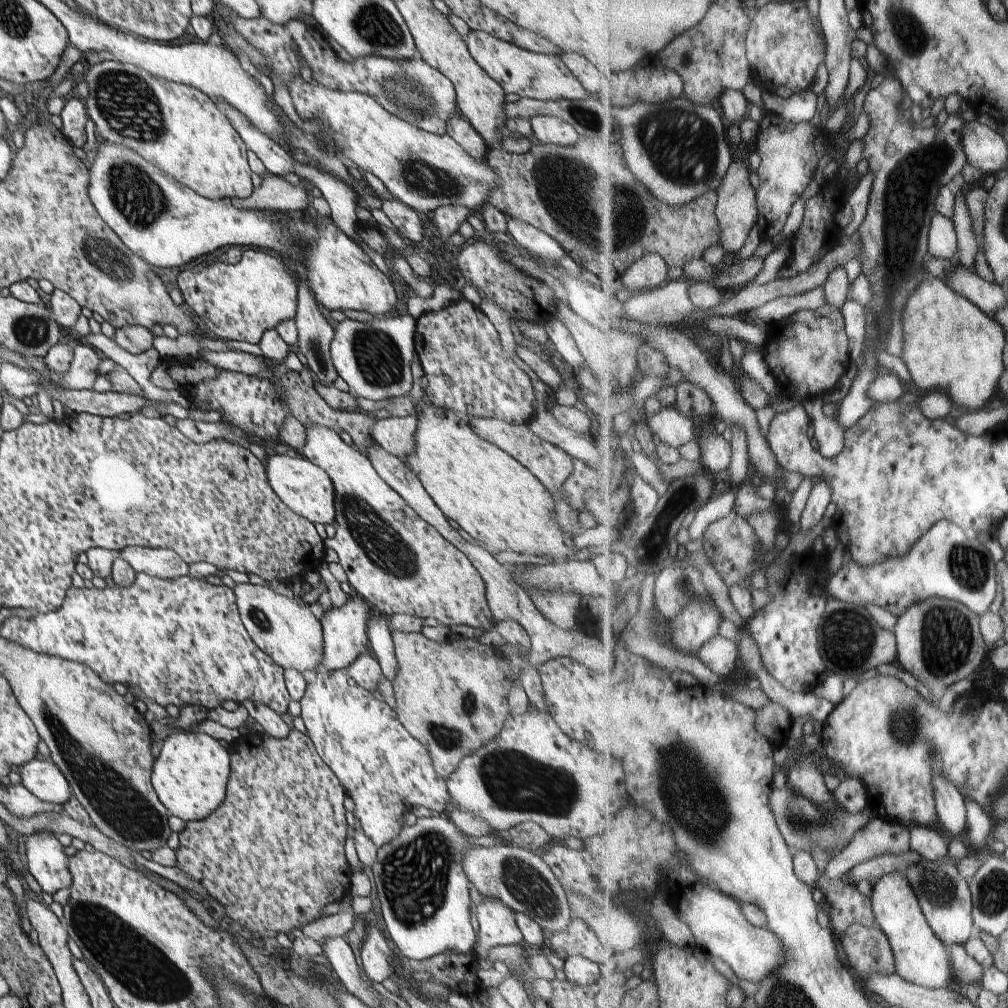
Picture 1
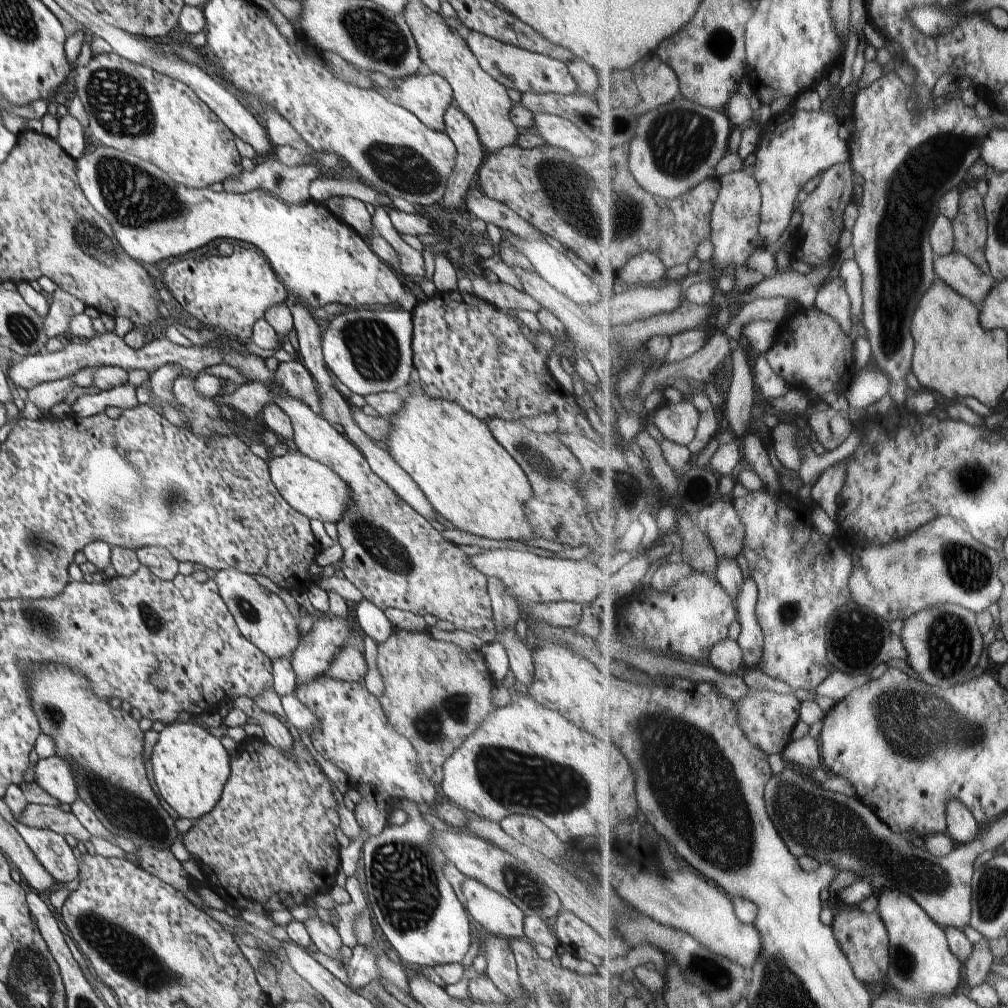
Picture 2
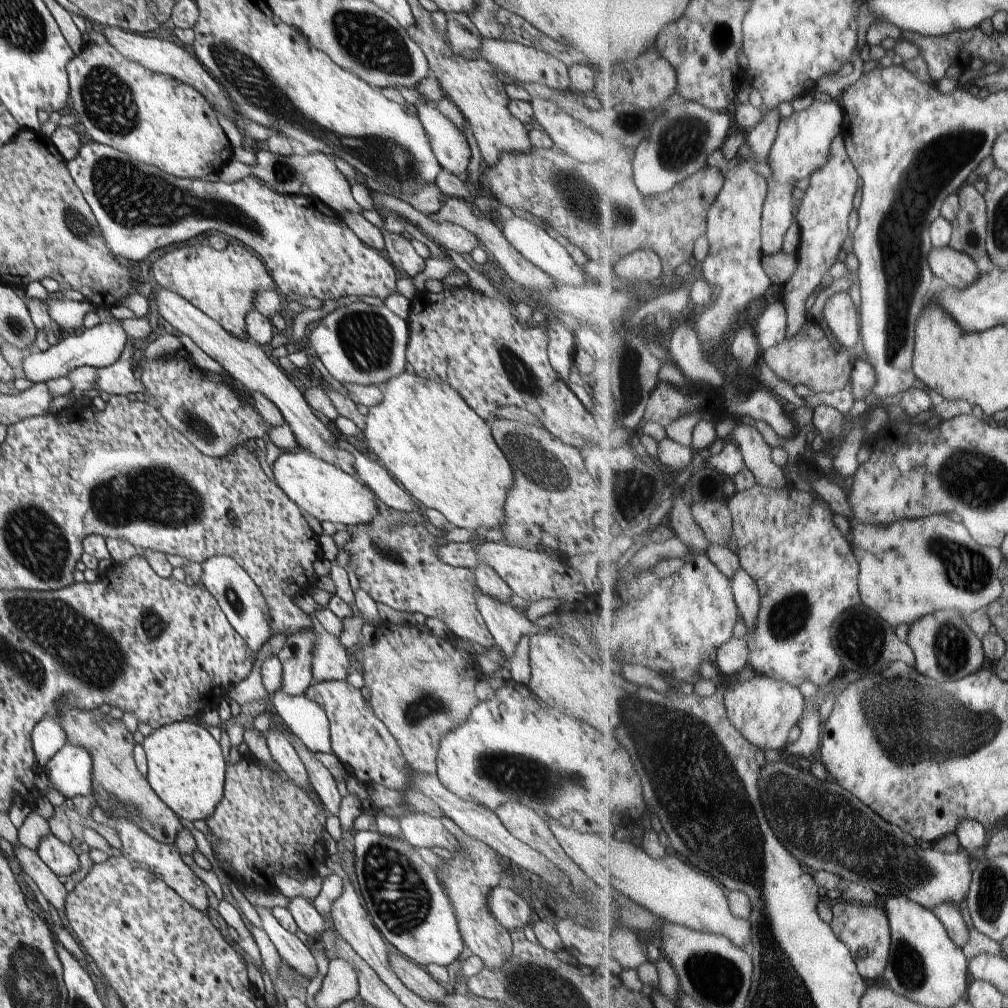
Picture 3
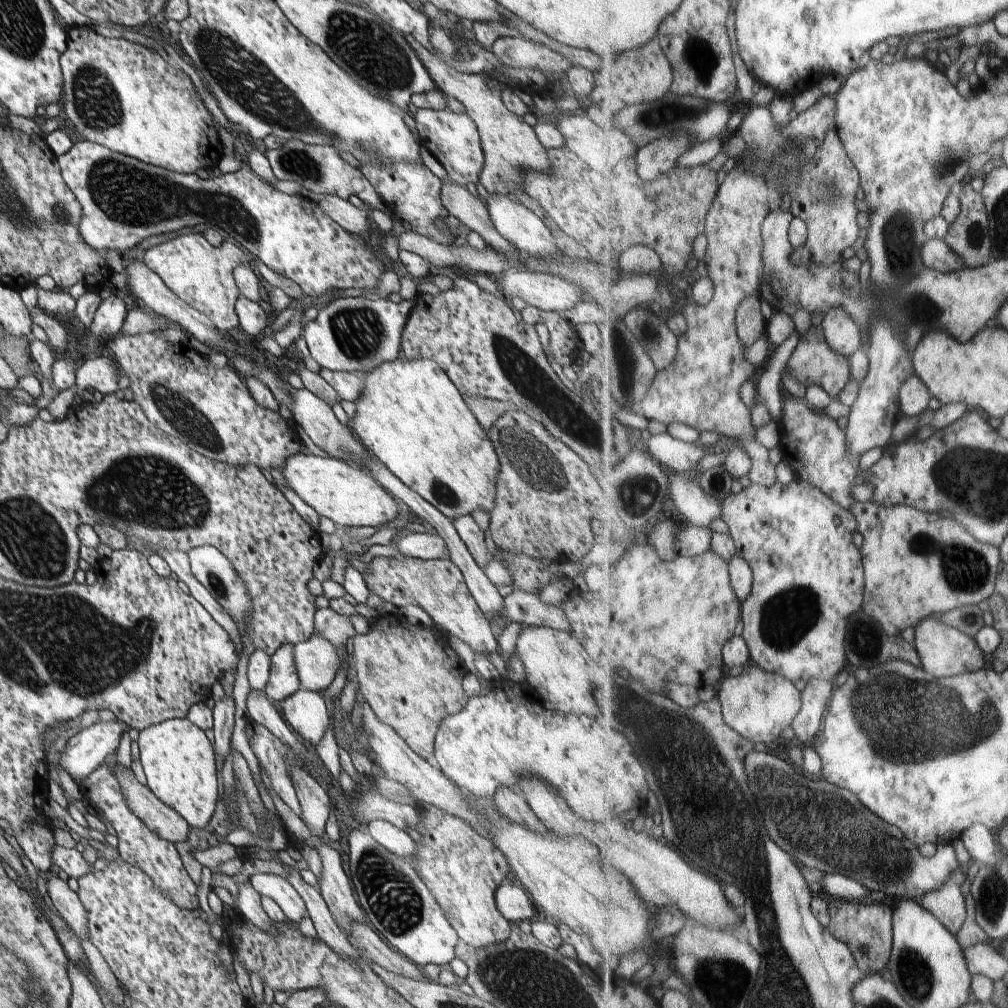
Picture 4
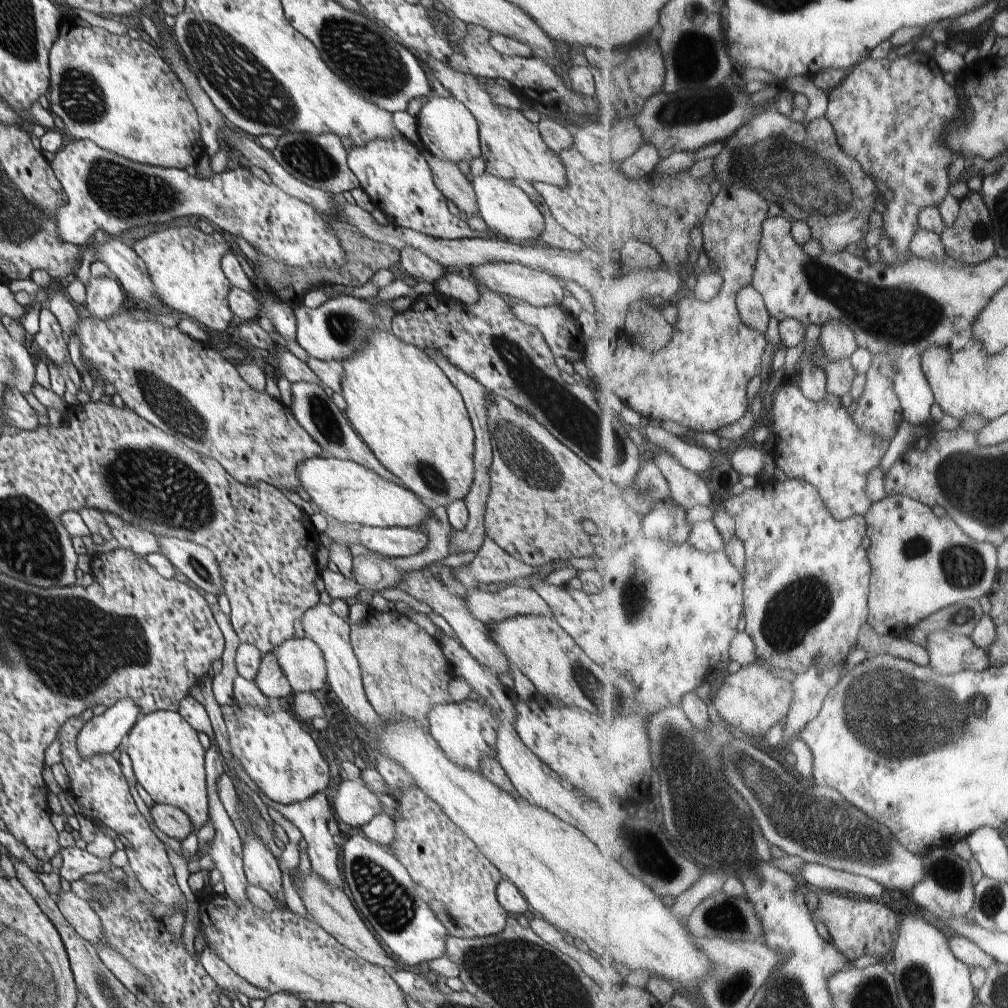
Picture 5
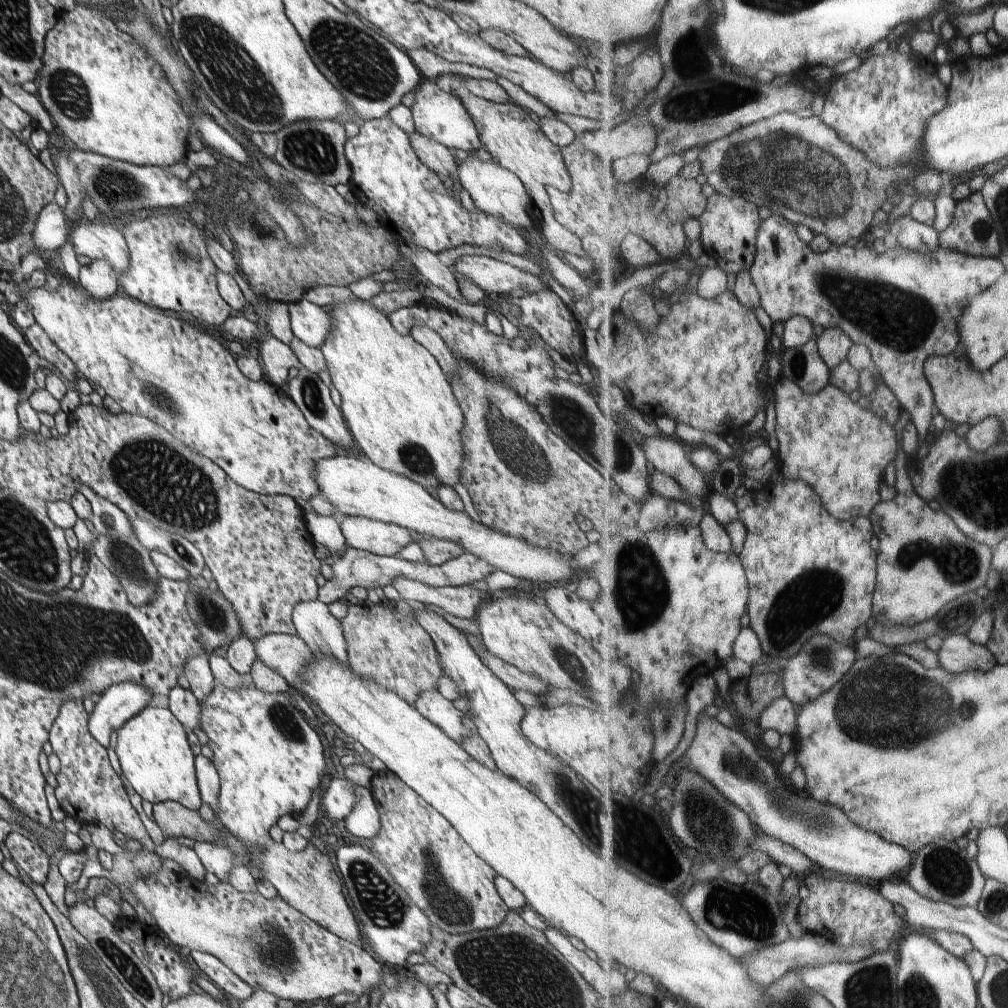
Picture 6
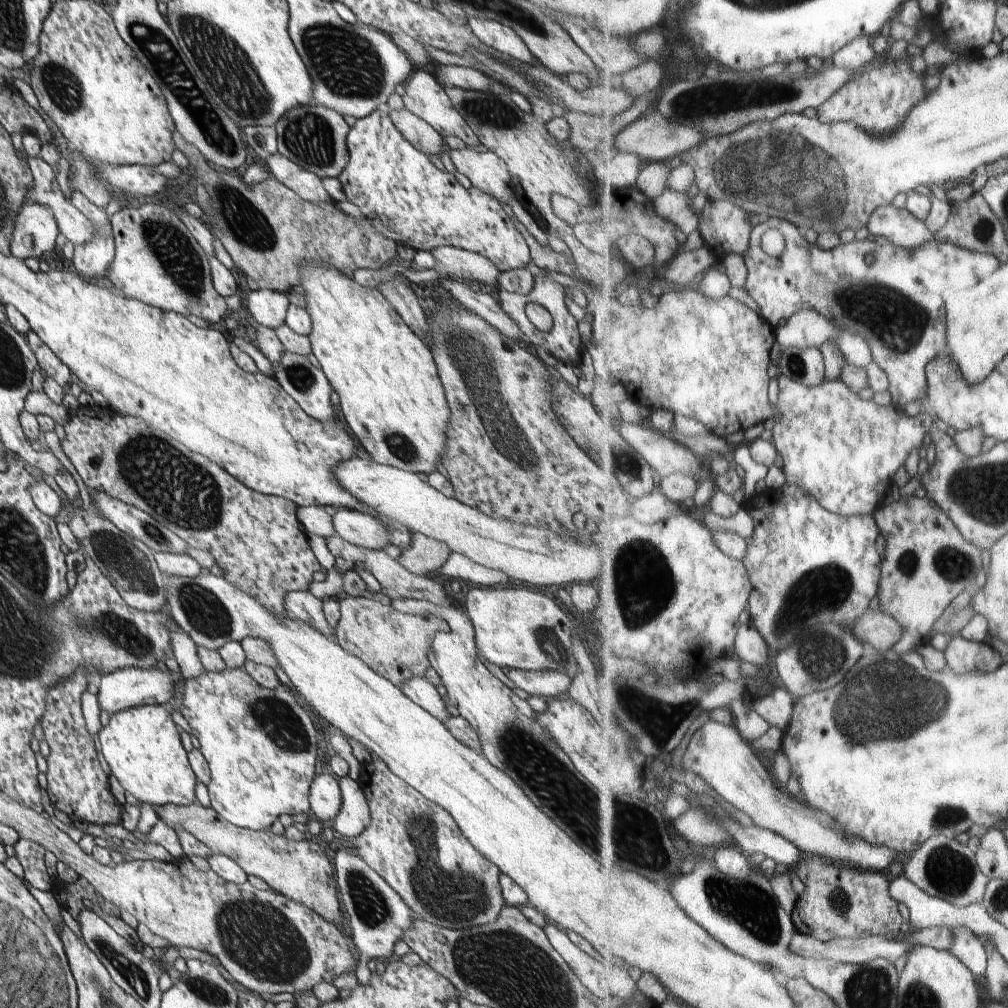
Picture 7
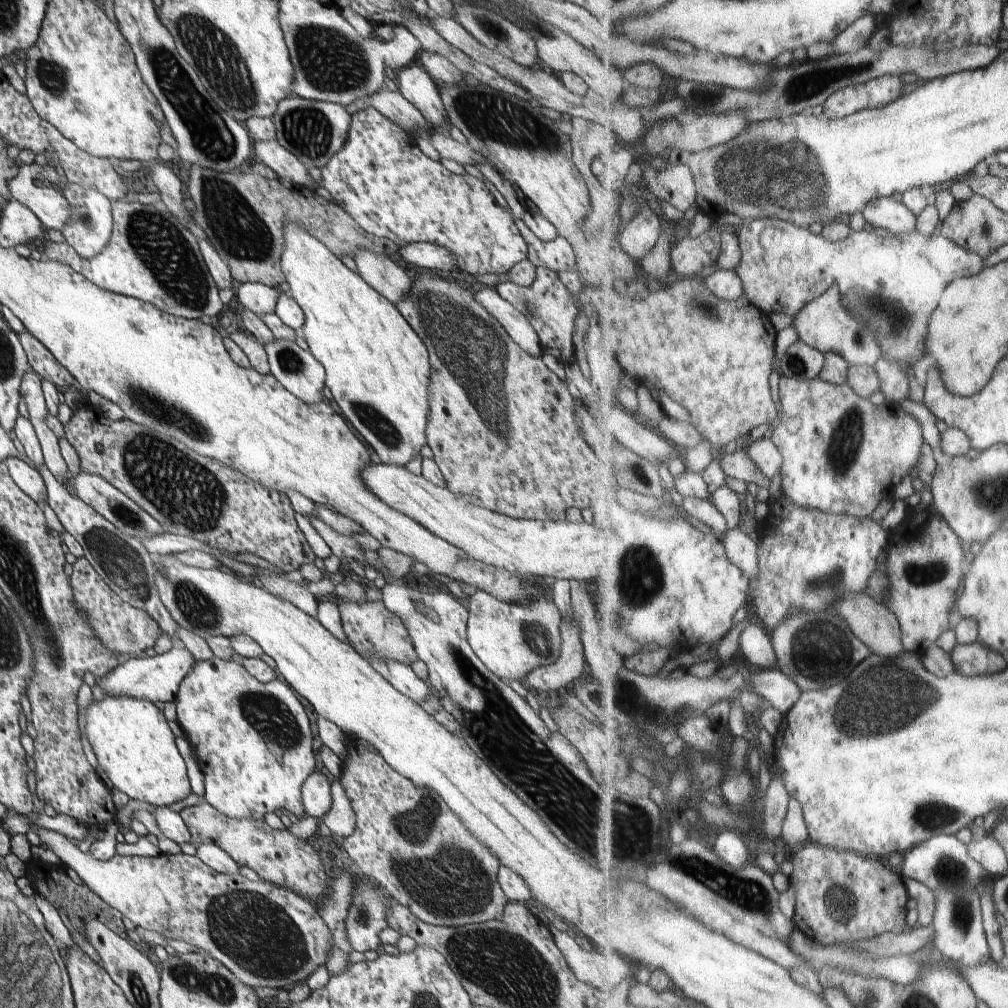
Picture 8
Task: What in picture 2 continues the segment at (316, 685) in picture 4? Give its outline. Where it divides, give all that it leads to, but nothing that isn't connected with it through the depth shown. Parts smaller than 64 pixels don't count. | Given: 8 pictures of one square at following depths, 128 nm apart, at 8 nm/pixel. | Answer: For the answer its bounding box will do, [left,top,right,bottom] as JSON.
[325,642,368,683]

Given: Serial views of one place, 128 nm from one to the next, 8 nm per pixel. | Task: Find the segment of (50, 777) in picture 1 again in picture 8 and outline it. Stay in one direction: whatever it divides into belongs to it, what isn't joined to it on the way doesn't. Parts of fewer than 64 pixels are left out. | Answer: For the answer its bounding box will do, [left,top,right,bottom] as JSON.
[97,643,196,702]

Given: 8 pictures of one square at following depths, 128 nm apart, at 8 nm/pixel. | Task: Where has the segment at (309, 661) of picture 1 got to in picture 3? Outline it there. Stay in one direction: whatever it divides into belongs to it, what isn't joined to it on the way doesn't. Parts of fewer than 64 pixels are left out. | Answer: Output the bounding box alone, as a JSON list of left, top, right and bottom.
[200,555,273,658]

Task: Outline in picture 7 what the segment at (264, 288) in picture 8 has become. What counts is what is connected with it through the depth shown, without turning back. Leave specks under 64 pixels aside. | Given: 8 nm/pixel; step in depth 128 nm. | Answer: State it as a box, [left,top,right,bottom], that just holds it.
[245,289,289,330]

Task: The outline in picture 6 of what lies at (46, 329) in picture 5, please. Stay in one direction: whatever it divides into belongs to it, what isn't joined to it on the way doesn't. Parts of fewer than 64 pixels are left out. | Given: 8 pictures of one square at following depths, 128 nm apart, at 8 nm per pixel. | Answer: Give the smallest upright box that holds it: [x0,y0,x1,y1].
[22,324,79,385]

